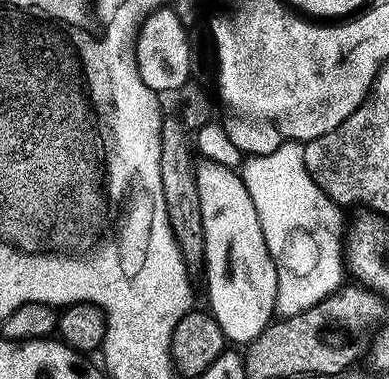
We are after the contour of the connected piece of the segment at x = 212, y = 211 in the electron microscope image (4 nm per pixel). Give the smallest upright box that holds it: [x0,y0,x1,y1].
[194,159,277,347]

